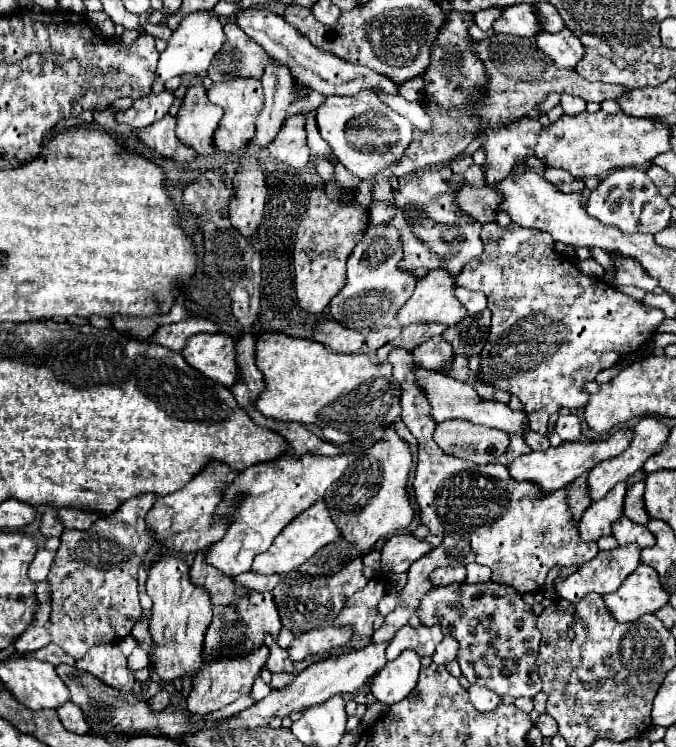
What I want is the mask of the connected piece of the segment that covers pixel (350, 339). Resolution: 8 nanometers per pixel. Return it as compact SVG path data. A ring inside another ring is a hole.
M324 321L316 327L316 341L328 345L336 353L360 353L364 351L364 335L356 329L344 329L334 321Z

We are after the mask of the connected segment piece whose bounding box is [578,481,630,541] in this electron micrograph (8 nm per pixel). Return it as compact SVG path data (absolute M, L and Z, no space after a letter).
M622 481L618 485L614 485L606 497L602 497L600 501L592 503L586 513L582 515L580 523L578 523L578 533L580 539L584 541L598 541L604 535L612 533L612 525L618 517L622 517L622 503L624 503L624 495L628 489L630 481Z

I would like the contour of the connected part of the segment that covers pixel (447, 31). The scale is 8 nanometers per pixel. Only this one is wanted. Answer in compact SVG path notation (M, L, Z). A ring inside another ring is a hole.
M450 11L448 21L442 27L438 41L432 45L432 61L424 73L426 95L440 105L442 111L452 107L472 107L472 101L480 97L478 87L486 83L486 73L482 61L472 53L472 41L468 37L468 27L474 23L474 17L462 11Z

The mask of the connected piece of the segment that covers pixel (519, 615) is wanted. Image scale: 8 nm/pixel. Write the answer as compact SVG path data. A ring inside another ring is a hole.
M452 583L446 587L432 587L420 607L420 623L426 627L440 625L444 635L458 639L458 665L462 675L474 683L496 691L498 695L534 697L542 691L536 657L540 645L540 631L532 607L522 601L522 595L512 587L500 583ZM458 619L458 635L456 635Z

